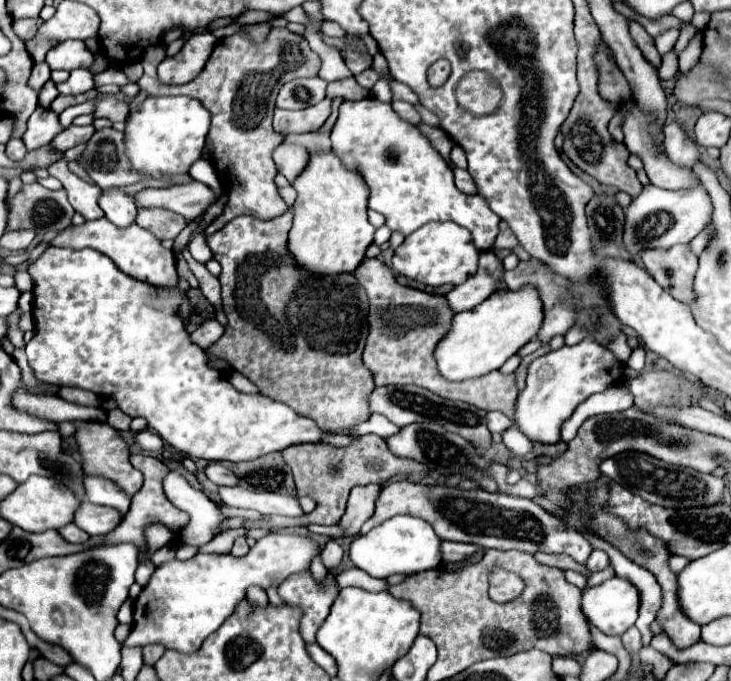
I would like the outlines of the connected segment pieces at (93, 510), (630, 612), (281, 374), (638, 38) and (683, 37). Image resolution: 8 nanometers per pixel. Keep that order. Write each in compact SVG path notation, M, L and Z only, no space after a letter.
M83 502L83 506L75 512L75 524L83 528L89 536L99 536L115 530L119 522L123 520L123 514L115 512L111 506L95 506L91 502Z
M613 576L595 588L583 590L583 614L605 634L623 634L637 620L639 590Z
M291 210L273 220L237 216L221 230L205 234L207 246L223 268L219 282L223 288L223 310L229 318L225 334L207 352L227 360L233 370L247 376L263 396L289 404L297 414L315 420L323 430L349 434L353 426L369 420L371 408L367 400L375 390L373 376L361 358L369 332L369 300L353 272L325 278L311 276L291 260L291 254L287 254L291 220Z
M629 22L629 32L631 32L633 40L637 42L639 50L643 52L643 56L645 56L655 68L659 68L659 64L661 64L661 54L659 54L657 48L655 48L655 40L653 40L653 38L645 32L645 28L643 28L641 24L637 24L637 22Z
M691 23L683 24L679 38L673 48L677 55L679 55L687 47L696 32L696 28Z

